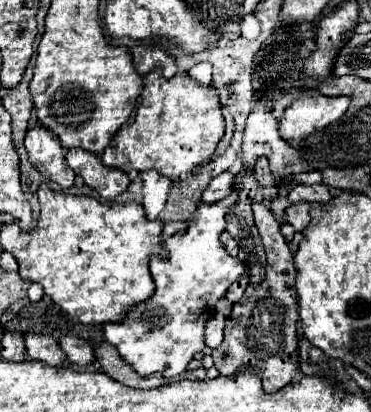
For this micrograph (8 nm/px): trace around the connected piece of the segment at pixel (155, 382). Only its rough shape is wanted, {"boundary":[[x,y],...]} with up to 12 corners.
{"boundary":[[103,342],[95,356],[107,376],[129,388],[165,384],[161,374],[139,376],[121,354]]}

